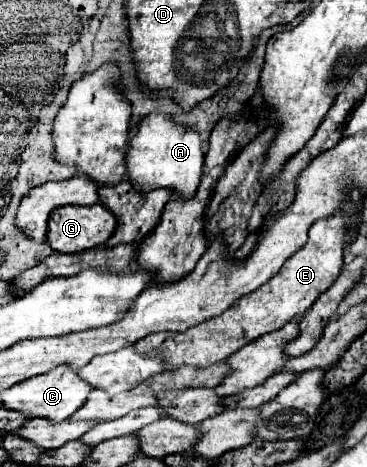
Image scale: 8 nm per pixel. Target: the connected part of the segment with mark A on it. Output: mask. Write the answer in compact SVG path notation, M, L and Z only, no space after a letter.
M154 111L142 119L138 125L138 133L132 137L128 145L128 181L136 183L138 189L148 191L154 187L172 187L176 193L190 197L196 193L202 167L204 167L204 151L200 133L190 127L176 123L170 113Z

